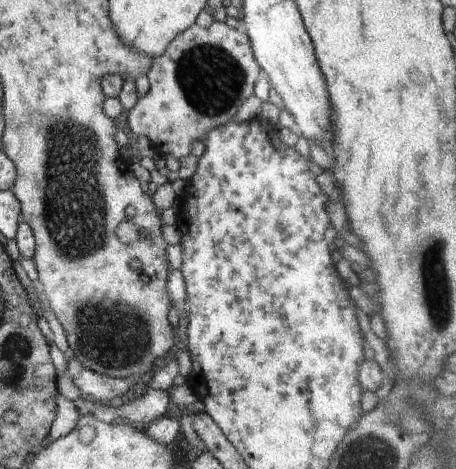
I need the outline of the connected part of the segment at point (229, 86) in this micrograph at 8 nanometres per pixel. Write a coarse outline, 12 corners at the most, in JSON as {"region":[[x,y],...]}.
{"region":[[246,32],[176,36],[128,126],[178,160],[263,73]]}

